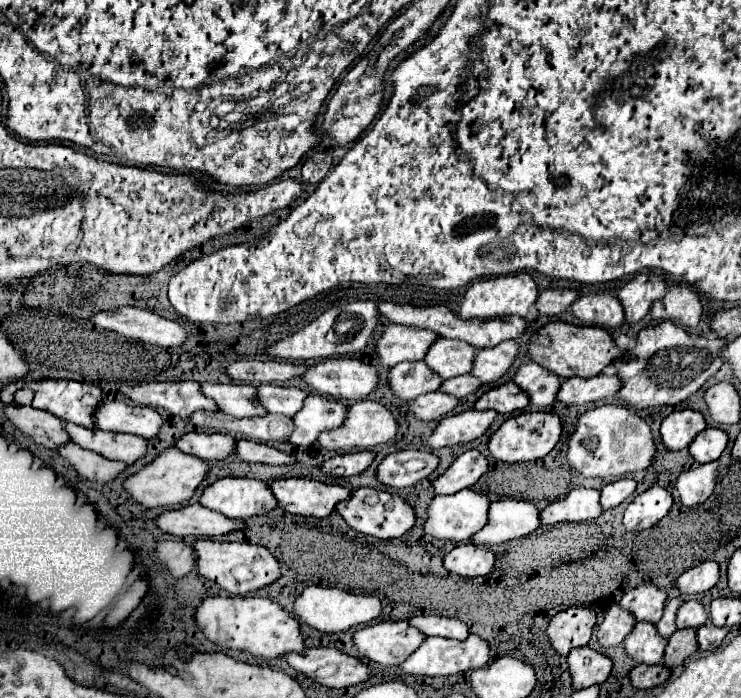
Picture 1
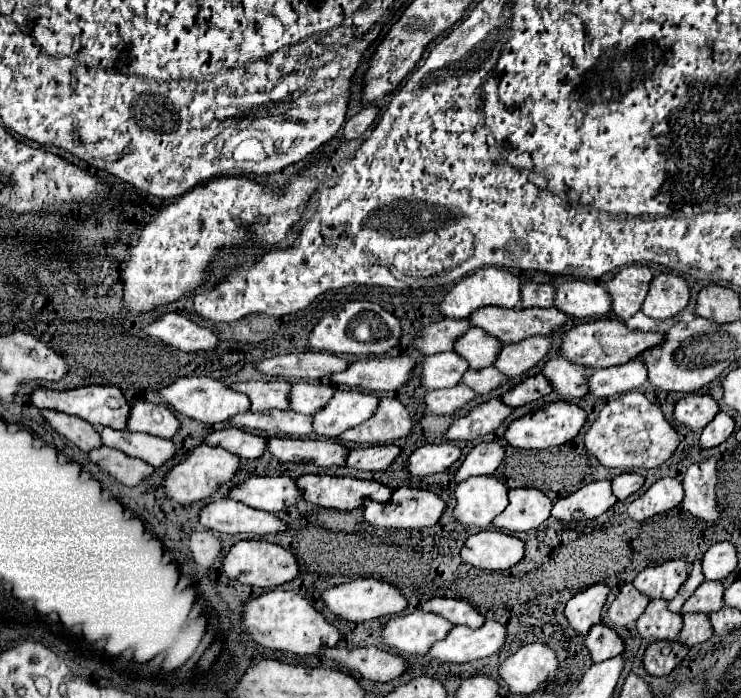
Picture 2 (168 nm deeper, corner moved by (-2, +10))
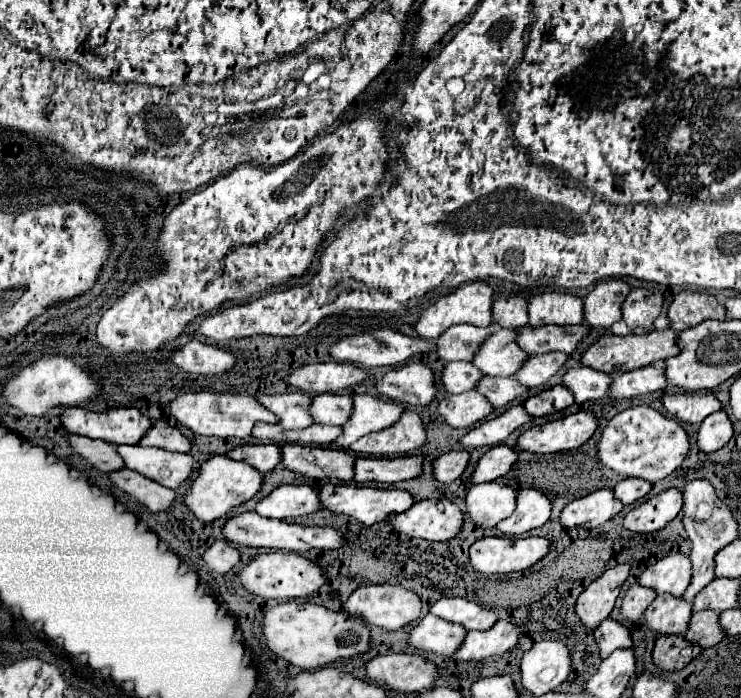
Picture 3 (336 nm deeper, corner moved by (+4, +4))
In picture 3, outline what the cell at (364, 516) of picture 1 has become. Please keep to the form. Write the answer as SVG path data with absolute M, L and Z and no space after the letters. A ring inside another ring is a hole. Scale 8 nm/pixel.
M420 500L400 516L388 520L394 530L430 542L456 538L464 524L464 512L450 500Z

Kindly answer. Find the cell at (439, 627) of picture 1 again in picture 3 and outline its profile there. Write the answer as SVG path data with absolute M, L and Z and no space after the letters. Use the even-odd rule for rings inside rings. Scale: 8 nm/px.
M442 598L430 608L430 612L442 620L462 624L466 630L488 630L498 620L492 610L482 608L466 598Z

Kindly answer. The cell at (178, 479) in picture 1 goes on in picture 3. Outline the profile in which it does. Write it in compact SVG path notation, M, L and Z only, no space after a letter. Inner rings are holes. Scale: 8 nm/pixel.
M214 456L202 464L200 476L194 480L186 496L186 506L202 522L214 522L226 516L236 506L242 506L244 502L252 500L260 492L260 488L262 488L262 474L254 466L246 462L236 462L228 456Z

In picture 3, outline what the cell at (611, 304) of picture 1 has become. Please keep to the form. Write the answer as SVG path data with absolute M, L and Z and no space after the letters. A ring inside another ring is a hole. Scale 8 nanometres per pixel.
M544 292L528 302L528 326L538 328L546 324L566 326L584 322L582 298L564 292Z

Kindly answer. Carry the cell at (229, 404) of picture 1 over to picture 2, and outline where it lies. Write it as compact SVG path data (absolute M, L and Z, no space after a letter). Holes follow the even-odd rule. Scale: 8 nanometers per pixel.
M250 380L250 382L236 382L230 384L232 390L238 390L250 398L250 410L252 412L266 412L272 408L288 410L288 380Z

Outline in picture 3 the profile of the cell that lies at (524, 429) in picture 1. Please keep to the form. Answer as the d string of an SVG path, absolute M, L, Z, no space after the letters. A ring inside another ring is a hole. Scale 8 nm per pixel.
M576 412L572 416L532 426L518 438L518 446L526 452L552 454L580 448L586 444L598 428L598 420L592 412Z

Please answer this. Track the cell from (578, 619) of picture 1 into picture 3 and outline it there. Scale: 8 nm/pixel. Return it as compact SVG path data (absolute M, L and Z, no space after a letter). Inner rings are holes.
M618 564L608 568L600 578L596 578L578 598L576 614L588 628L598 628L606 620L616 604L622 584L630 576L630 564Z

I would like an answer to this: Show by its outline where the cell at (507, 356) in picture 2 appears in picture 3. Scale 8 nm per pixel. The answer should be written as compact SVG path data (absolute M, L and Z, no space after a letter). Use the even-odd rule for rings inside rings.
M562 352L532 356L532 358L528 358L528 364L524 364L524 368L520 368L516 378L528 388L544 386L564 366L566 360L568 360L568 356Z

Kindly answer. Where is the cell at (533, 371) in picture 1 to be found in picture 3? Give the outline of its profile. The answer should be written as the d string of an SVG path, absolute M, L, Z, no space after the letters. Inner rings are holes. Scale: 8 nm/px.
M586 366L570 368L564 376L564 386L572 390L576 404L584 404L608 396L612 386L612 376Z

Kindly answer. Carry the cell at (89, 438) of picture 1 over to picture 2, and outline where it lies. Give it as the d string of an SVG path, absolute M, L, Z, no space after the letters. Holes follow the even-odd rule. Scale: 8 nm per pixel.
M102 428L100 438L102 438L102 444L106 444L108 448L116 448L124 454L136 456L152 466L162 466L176 452L170 440L158 438L152 434L142 434L142 432Z

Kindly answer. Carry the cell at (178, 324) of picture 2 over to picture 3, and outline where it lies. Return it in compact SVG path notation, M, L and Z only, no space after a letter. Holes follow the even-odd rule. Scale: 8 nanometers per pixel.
M192 340L186 346L172 352L172 362L188 374L220 376L220 374L234 372L236 356L230 354L228 350Z

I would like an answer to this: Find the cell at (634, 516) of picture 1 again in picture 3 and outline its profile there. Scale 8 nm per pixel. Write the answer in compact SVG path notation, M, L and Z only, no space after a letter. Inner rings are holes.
M670 488L630 510L624 518L624 528L638 534L652 534L672 522L680 510L682 494L676 488Z

